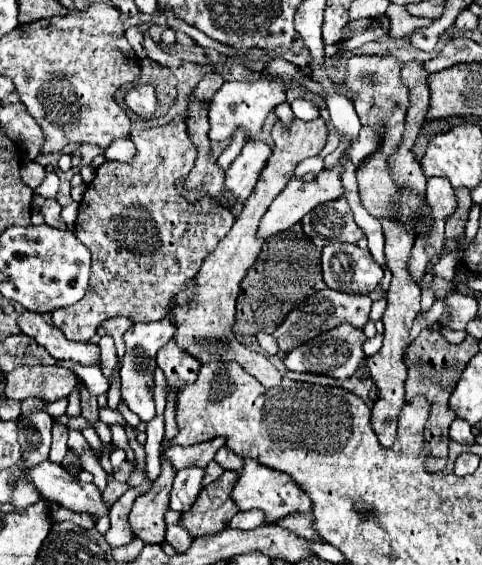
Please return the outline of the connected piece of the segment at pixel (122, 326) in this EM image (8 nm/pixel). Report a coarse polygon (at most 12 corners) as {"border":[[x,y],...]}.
{"border":[[130,318],[106,320],[98,334],[112,336],[118,356],[124,356],[124,332],[134,322]]}

